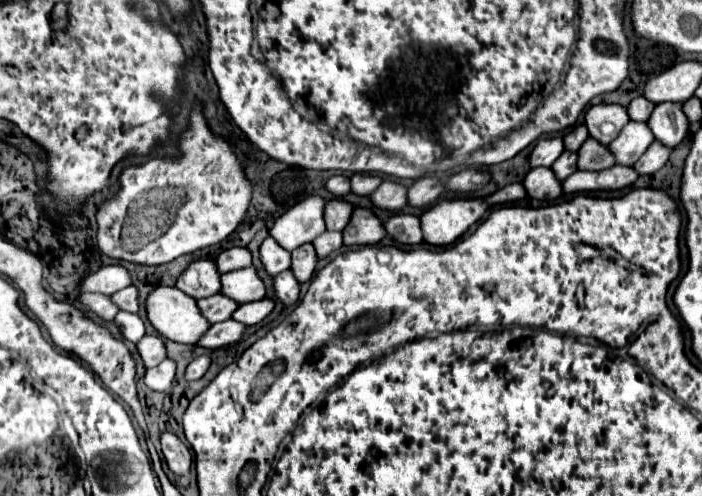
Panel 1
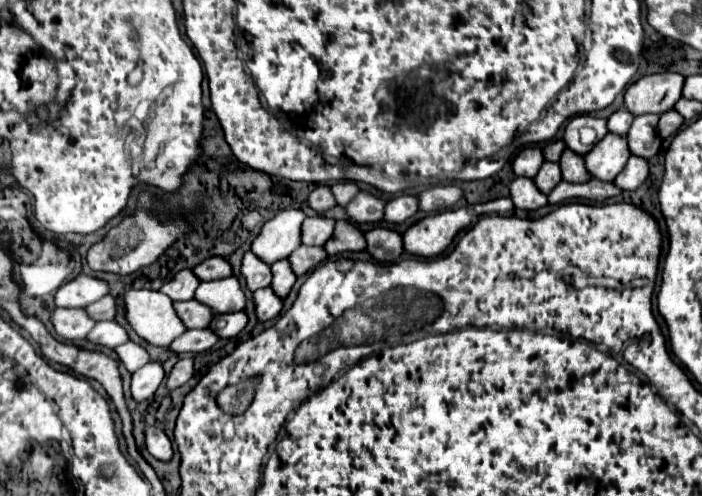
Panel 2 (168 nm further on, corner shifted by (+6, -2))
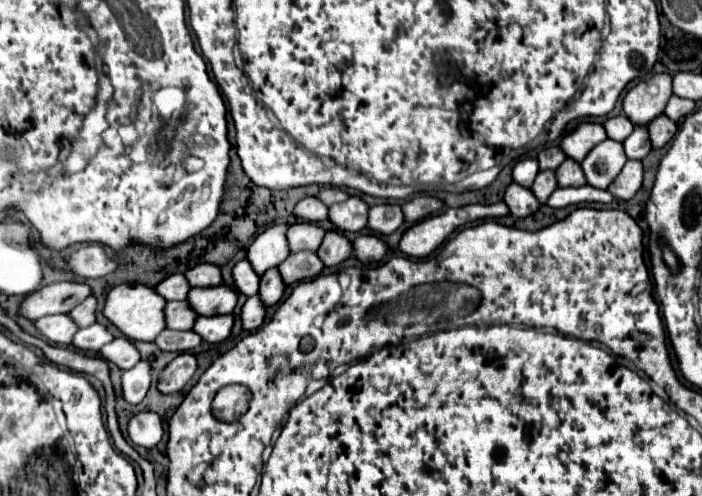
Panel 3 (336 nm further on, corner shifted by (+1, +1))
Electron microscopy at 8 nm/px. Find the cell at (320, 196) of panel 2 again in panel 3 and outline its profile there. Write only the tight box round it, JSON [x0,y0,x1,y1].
[295,197,329,223]

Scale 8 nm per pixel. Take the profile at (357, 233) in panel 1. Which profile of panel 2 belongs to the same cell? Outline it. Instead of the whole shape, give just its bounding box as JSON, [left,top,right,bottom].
[324,220,366,256]

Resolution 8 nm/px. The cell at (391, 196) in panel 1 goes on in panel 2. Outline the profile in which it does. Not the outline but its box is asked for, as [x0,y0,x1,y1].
[344,192,384,224]

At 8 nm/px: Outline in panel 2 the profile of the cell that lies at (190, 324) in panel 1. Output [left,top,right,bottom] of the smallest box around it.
[124,290,184,346]

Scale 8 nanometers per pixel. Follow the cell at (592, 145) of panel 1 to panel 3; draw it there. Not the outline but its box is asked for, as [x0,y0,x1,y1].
[557,159,587,187]

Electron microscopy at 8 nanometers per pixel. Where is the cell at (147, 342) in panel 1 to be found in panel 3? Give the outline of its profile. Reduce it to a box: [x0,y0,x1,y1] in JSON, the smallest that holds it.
[101,337,141,369]

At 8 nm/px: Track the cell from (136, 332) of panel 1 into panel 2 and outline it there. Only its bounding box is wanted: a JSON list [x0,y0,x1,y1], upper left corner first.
[86,320,128,348]

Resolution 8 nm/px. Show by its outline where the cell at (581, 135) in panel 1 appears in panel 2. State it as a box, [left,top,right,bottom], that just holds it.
[542,140,564,162]

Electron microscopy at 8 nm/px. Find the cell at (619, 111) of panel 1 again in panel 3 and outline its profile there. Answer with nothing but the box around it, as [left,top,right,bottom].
[561,123,607,163]

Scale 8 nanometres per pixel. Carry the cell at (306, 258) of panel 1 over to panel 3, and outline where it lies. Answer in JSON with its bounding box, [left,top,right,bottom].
[259,267,285,305]

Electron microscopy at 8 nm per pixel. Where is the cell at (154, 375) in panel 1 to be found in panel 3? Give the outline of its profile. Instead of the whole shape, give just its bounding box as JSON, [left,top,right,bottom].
[123,361,151,405]

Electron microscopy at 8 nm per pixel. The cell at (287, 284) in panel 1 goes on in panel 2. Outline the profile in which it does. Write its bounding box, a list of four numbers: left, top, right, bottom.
[252,288,282,322]

